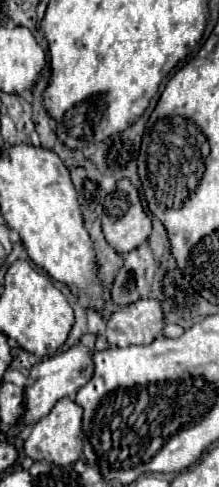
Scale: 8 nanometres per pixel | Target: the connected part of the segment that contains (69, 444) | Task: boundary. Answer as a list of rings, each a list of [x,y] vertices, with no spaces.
[[[61,398],[53,410],[49,412],[49,416],[45,416],[43,420],[39,420],[33,428],[29,438],[23,444],[23,450],[29,458],[33,460],[45,460],[57,466],[71,466],[77,462],[77,458],[83,452],[83,432],[81,432],[81,416],[83,410],[69,398]]]

